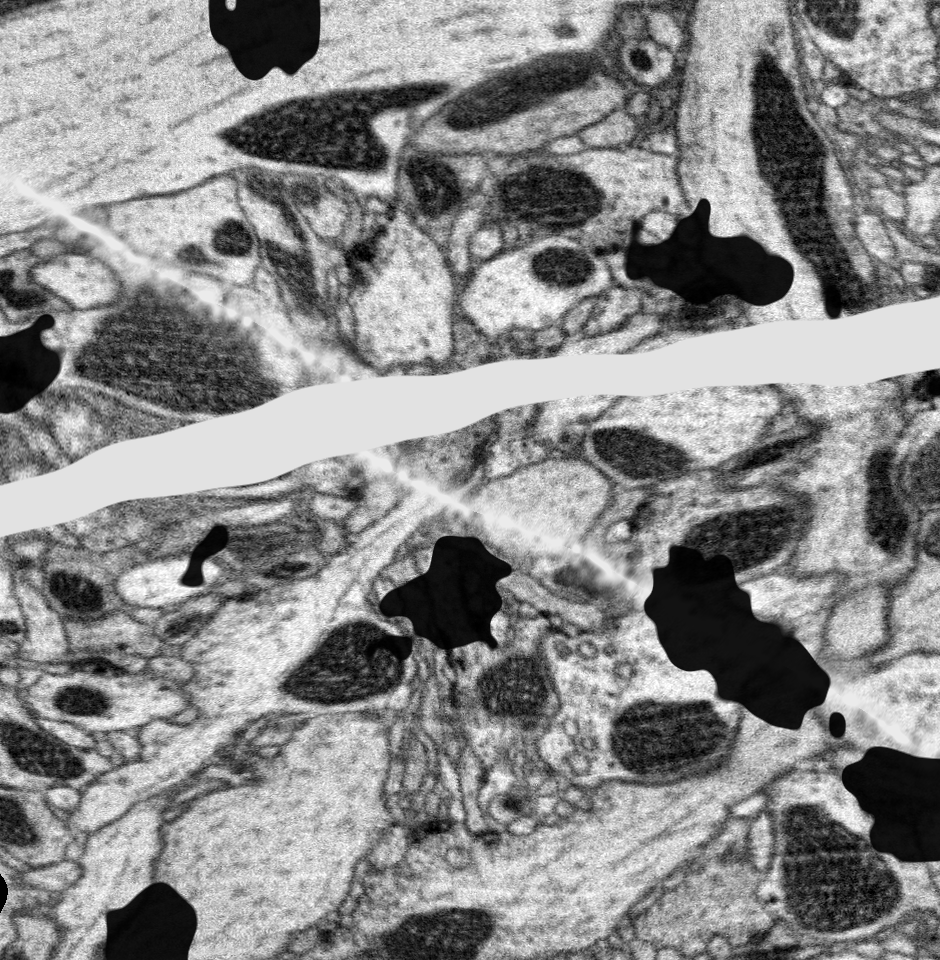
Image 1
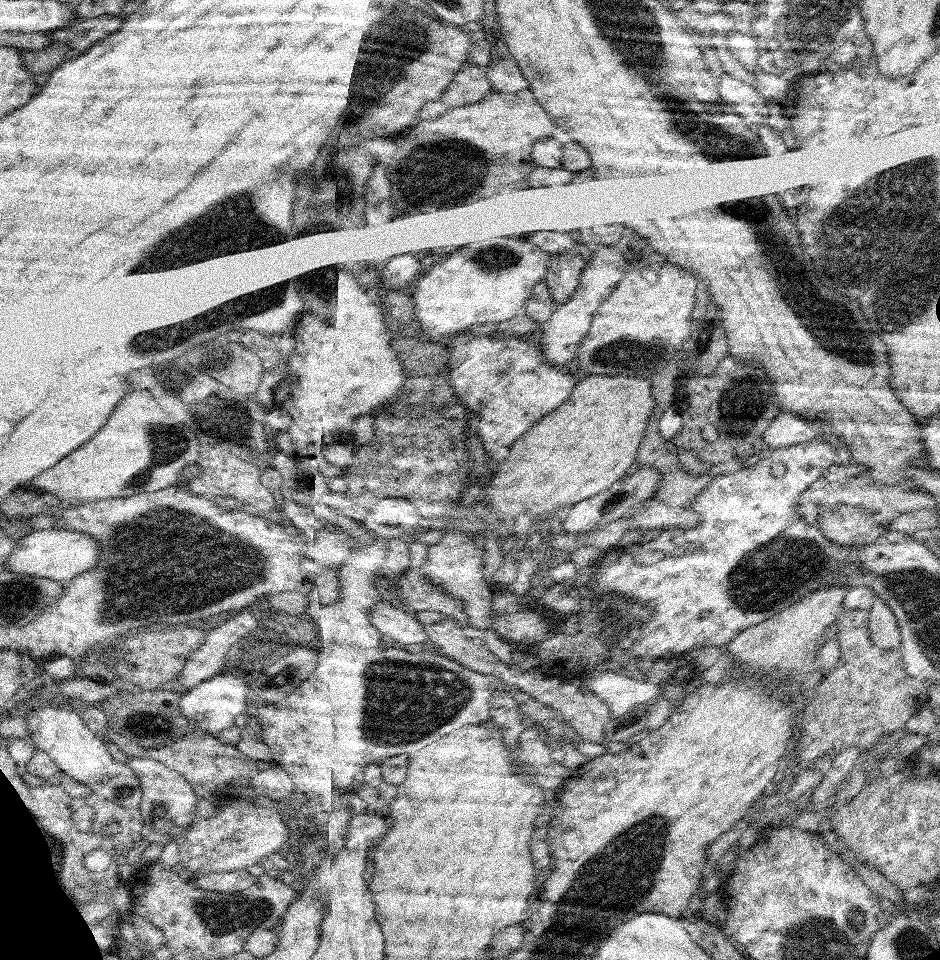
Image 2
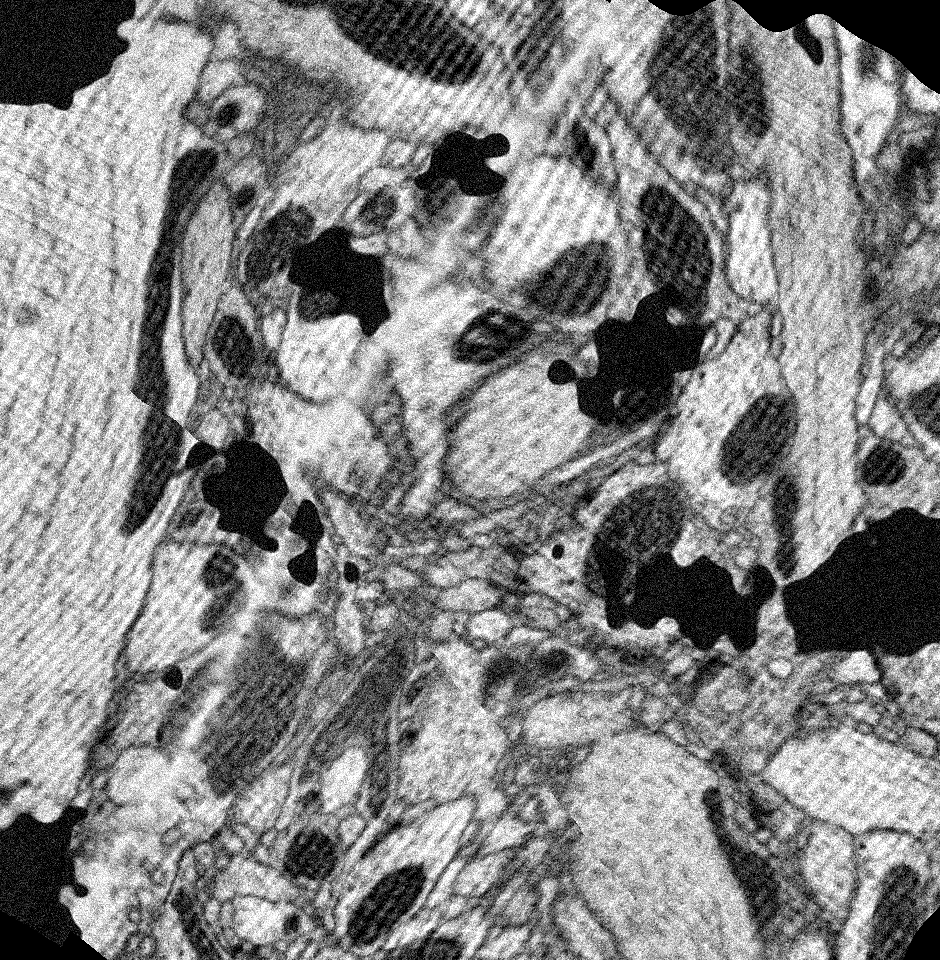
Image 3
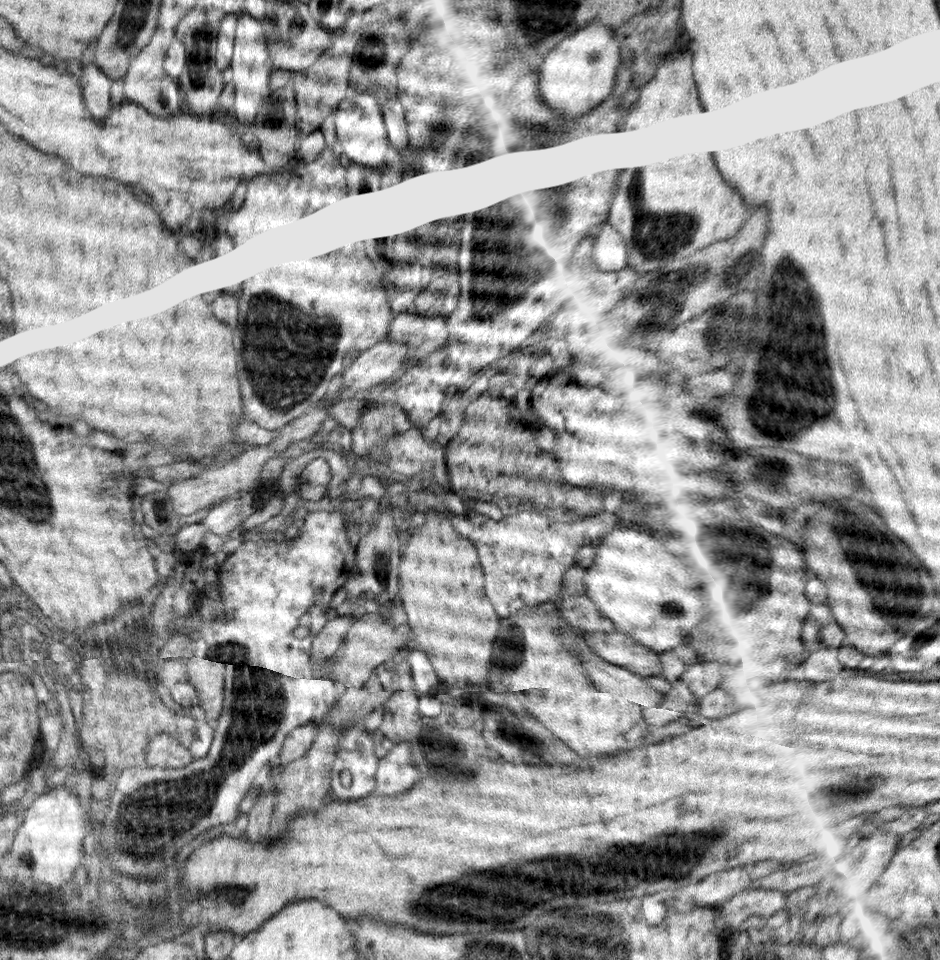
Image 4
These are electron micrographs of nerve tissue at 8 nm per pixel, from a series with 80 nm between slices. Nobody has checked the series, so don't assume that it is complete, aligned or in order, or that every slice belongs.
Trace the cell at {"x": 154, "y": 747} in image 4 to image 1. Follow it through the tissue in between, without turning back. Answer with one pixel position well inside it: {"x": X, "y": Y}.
{"x": 762, "y": 845}

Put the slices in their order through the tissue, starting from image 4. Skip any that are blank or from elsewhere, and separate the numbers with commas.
4, 2, 1, 3

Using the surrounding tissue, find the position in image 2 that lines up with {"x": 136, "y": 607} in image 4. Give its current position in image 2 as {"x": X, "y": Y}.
{"x": 735, "y": 699}

